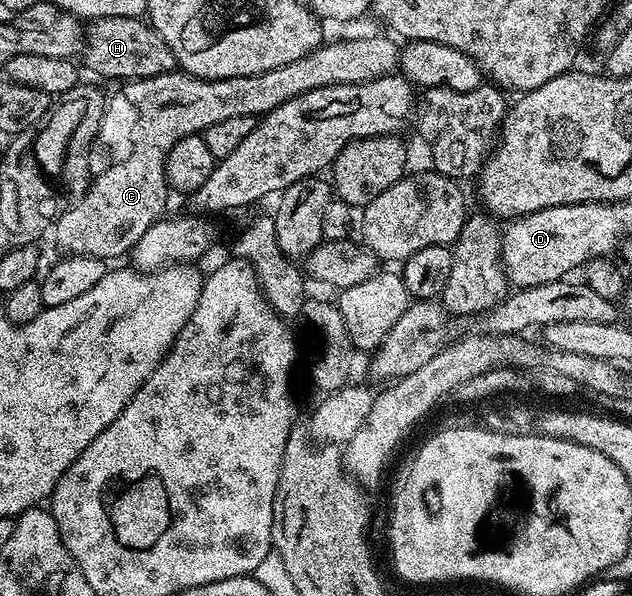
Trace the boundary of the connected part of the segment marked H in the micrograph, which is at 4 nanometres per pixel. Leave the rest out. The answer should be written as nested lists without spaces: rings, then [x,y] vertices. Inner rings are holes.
[[[104,17],[93,20],[84,31],[85,55],[88,70],[117,81],[169,75],[176,67],[172,49],[168,49],[164,37],[160,37],[160,33],[156,33],[142,17]]]

